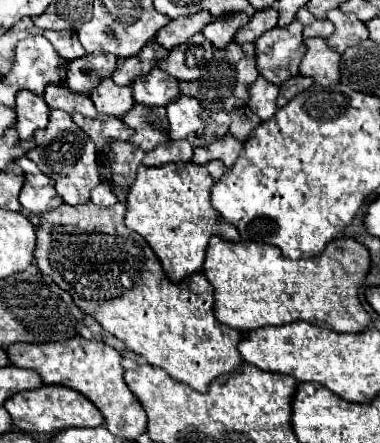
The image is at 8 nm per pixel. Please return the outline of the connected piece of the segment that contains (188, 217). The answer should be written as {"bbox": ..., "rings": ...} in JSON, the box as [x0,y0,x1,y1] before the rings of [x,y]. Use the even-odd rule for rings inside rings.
{"bbox":[125,160,241,284],"rings":[[[219,160],[207,162],[203,166],[189,162],[189,164],[167,164],[167,166],[161,166],[161,168],[141,168],[133,186],[129,188],[125,224],[131,230],[139,232],[147,240],[147,244],[159,256],[161,266],[163,266],[163,270],[167,272],[167,276],[173,284],[181,284],[193,272],[199,272],[203,268],[205,248],[207,248],[207,242],[213,236],[219,236],[227,242],[239,242],[241,240],[237,228],[233,228],[233,224],[221,220],[221,216],[217,216],[215,208],[211,206],[211,188],[225,170],[227,170],[227,166],[221,164]]]}

